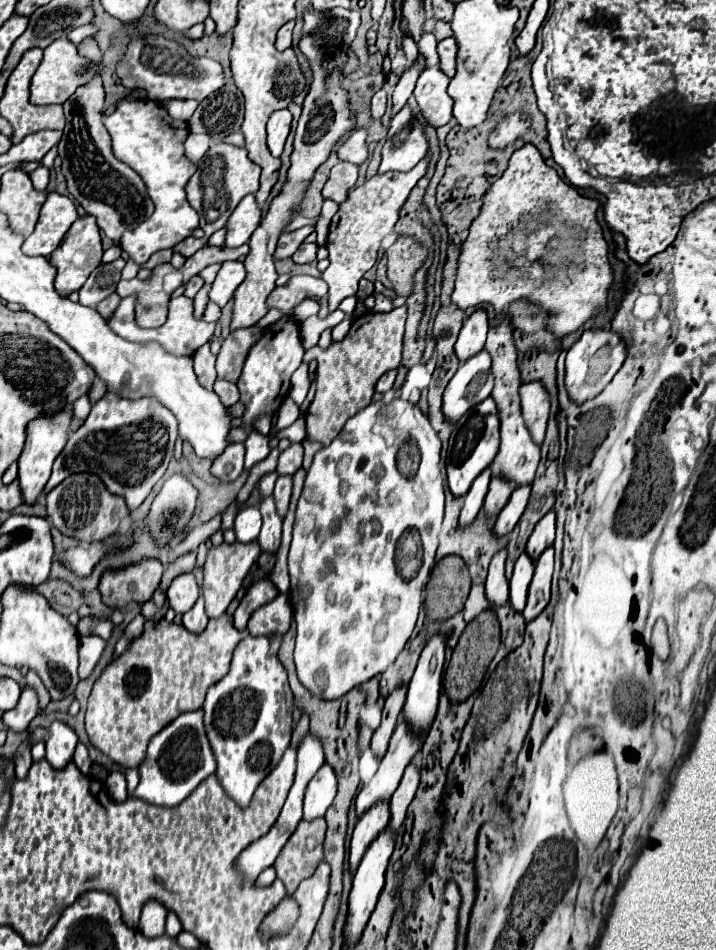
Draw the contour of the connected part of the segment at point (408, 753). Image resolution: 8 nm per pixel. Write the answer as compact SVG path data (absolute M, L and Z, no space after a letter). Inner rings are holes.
M400 715L398 725L394 729L394 735L390 739L390 747L376 771L376 775L364 783L364 787L360 789L360 793L356 795L356 815L360 817L364 811L368 811L368 807L372 807L372 803L380 803L384 799L390 799L392 793L396 791L404 769L408 767L408 763L412 761L412 757L420 751L424 739L416 739L404 717Z

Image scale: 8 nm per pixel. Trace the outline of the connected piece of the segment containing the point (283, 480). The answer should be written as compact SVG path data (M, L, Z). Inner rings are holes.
M280 475L274 487L274 503L276 503L276 511L278 515L284 519L288 513L288 503L290 503L290 495L292 495L292 477Z

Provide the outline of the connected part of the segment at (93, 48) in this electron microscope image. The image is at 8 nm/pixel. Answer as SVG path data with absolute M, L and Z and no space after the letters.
M84 39L84 43L78 45L78 51L80 51L80 55L84 55L94 65L98 65L102 61L102 51L94 39Z

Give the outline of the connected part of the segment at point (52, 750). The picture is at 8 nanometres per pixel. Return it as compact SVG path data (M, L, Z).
M54 721L48 729L48 739L46 739L46 761L56 767L62 769L74 753L74 747L78 743L76 733L62 721Z

